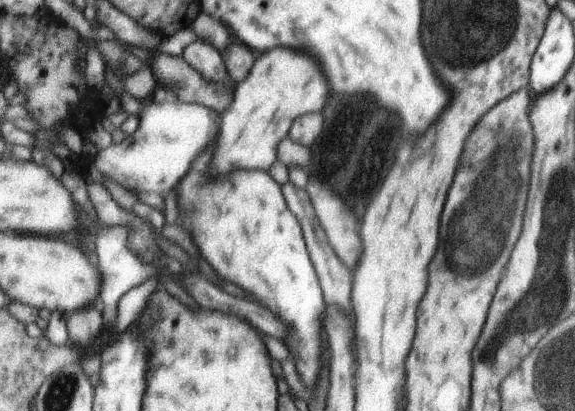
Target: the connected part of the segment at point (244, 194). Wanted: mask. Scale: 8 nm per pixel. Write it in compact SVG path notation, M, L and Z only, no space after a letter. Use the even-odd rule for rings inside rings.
M212 151L206 153L202 161L196 161L196 171L188 173L178 187L186 211L186 227L196 233L196 243L224 279L244 287L260 305L286 319L286 345L298 363L296 367L303 383L314 391L324 369L322 355L326 347L322 341L322 315L327 305L310 261L310 248L301 220L290 209L283 186L269 171L242 171L242 175L234 175L234 179L204 183L204 171L210 159Z

